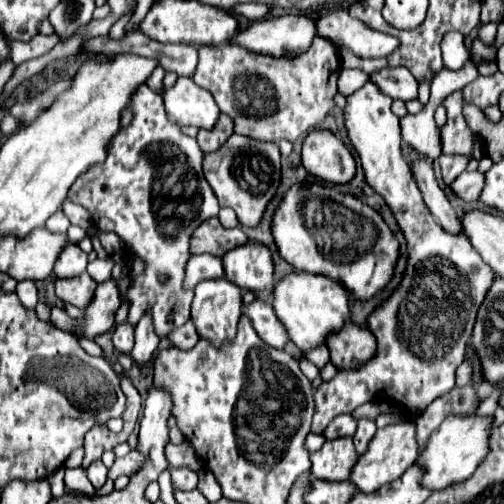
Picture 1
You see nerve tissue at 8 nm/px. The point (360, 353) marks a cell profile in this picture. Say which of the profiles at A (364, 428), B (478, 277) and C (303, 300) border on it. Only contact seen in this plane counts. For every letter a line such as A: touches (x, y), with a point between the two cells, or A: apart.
A: apart
B: touches (368, 360)
C: touches (336, 332)

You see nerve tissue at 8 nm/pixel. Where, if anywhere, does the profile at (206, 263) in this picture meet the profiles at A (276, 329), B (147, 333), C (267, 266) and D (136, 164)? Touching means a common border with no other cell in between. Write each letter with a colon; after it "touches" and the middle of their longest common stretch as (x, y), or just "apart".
A: apart
B: apart
C: touches (223, 267)
D: touches (183, 276)

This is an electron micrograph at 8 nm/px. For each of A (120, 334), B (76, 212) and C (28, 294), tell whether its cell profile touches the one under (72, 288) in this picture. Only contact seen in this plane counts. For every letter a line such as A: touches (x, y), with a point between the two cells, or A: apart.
A: apart
B: apart
C: apart

